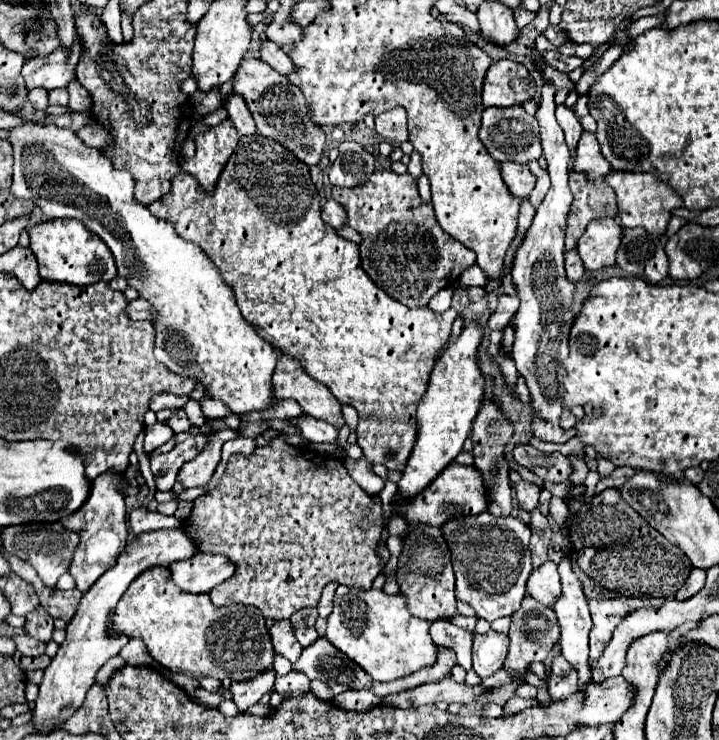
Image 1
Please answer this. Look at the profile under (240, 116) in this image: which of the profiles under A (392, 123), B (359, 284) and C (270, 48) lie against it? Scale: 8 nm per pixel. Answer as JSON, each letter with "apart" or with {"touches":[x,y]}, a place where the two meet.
{"A":"apart","B":{"touches":[249,135]},"C":"apart"}

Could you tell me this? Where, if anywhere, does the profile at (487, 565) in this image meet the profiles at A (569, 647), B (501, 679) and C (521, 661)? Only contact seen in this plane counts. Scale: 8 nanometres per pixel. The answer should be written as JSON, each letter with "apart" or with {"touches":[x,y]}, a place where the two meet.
{"A":"apart","B":"apart","C":{"touches":[519,607]}}

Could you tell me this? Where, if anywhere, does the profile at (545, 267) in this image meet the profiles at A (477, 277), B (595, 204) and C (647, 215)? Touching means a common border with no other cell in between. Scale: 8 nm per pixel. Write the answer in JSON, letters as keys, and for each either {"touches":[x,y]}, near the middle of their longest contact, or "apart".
{"A":"apart","B":{"touches":[569,210]},"C":"apart"}

